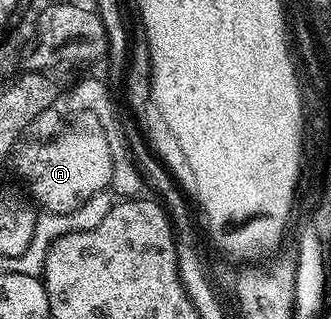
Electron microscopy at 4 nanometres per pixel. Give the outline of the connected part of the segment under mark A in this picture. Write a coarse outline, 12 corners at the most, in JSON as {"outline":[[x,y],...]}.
{"outline":[[93,124],[23,148],[17,168],[46,213],[73,212],[113,183]]}

